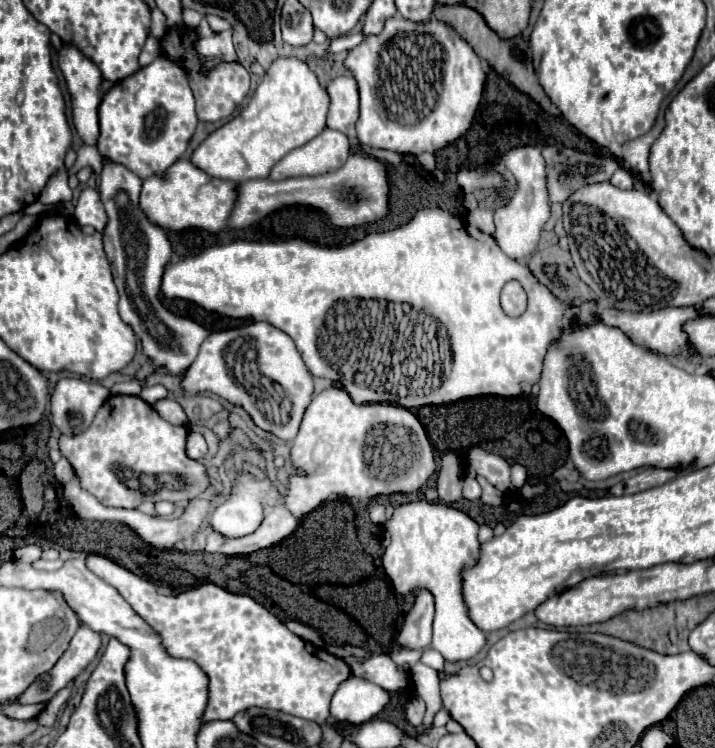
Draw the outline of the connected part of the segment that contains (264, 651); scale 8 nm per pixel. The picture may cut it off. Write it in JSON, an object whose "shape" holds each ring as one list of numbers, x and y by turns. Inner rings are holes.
{"shape":[[100,552,86,554,86,566,106,584,114,586,120,596,132,606,132,610,160,634,162,646,172,658,192,660,208,676,208,706,202,716,202,724,212,720,230,720,234,714,252,706,280,710,298,718,312,720,316,724,324,724,328,720,330,698,340,686,340,682,350,676,350,668,344,660,328,654,322,648,318,648,316,658,316,646,312,642,306,642,300,636,288,632,288,628,284,628,284,624,272,612,254,602,250,596,232,594,211,582,185,588,180,594,170,593,168,596,162,596,158,594,158,586,155,583,122,568,112,558]]}

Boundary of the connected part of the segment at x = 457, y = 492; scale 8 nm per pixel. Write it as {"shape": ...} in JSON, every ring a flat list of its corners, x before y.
{"shape":[[452,452,442,456,442,468,438,472,438,494,446,506,450,506,462,498,460,462,458,462,458,456]]}

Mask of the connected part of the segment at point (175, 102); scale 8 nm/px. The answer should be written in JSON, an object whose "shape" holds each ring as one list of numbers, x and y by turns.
{"shape":[[158,56,146,68,114,84,98,106,98,150,112,164,122,164,142,180,166,176,168,168,182,158,198,126,196,102,186,70,170,58]]}

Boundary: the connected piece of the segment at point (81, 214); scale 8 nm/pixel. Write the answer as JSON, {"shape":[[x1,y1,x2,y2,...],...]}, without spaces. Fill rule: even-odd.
{"shape":[[82,190,74,210,74,218,80,226,94,226,98,232,106,226,106,212,100,202,98,190]]}

